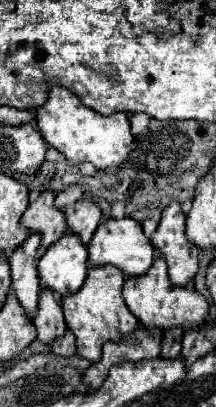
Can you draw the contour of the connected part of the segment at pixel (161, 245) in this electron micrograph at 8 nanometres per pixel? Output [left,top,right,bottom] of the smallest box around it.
[150,202,200,286]

